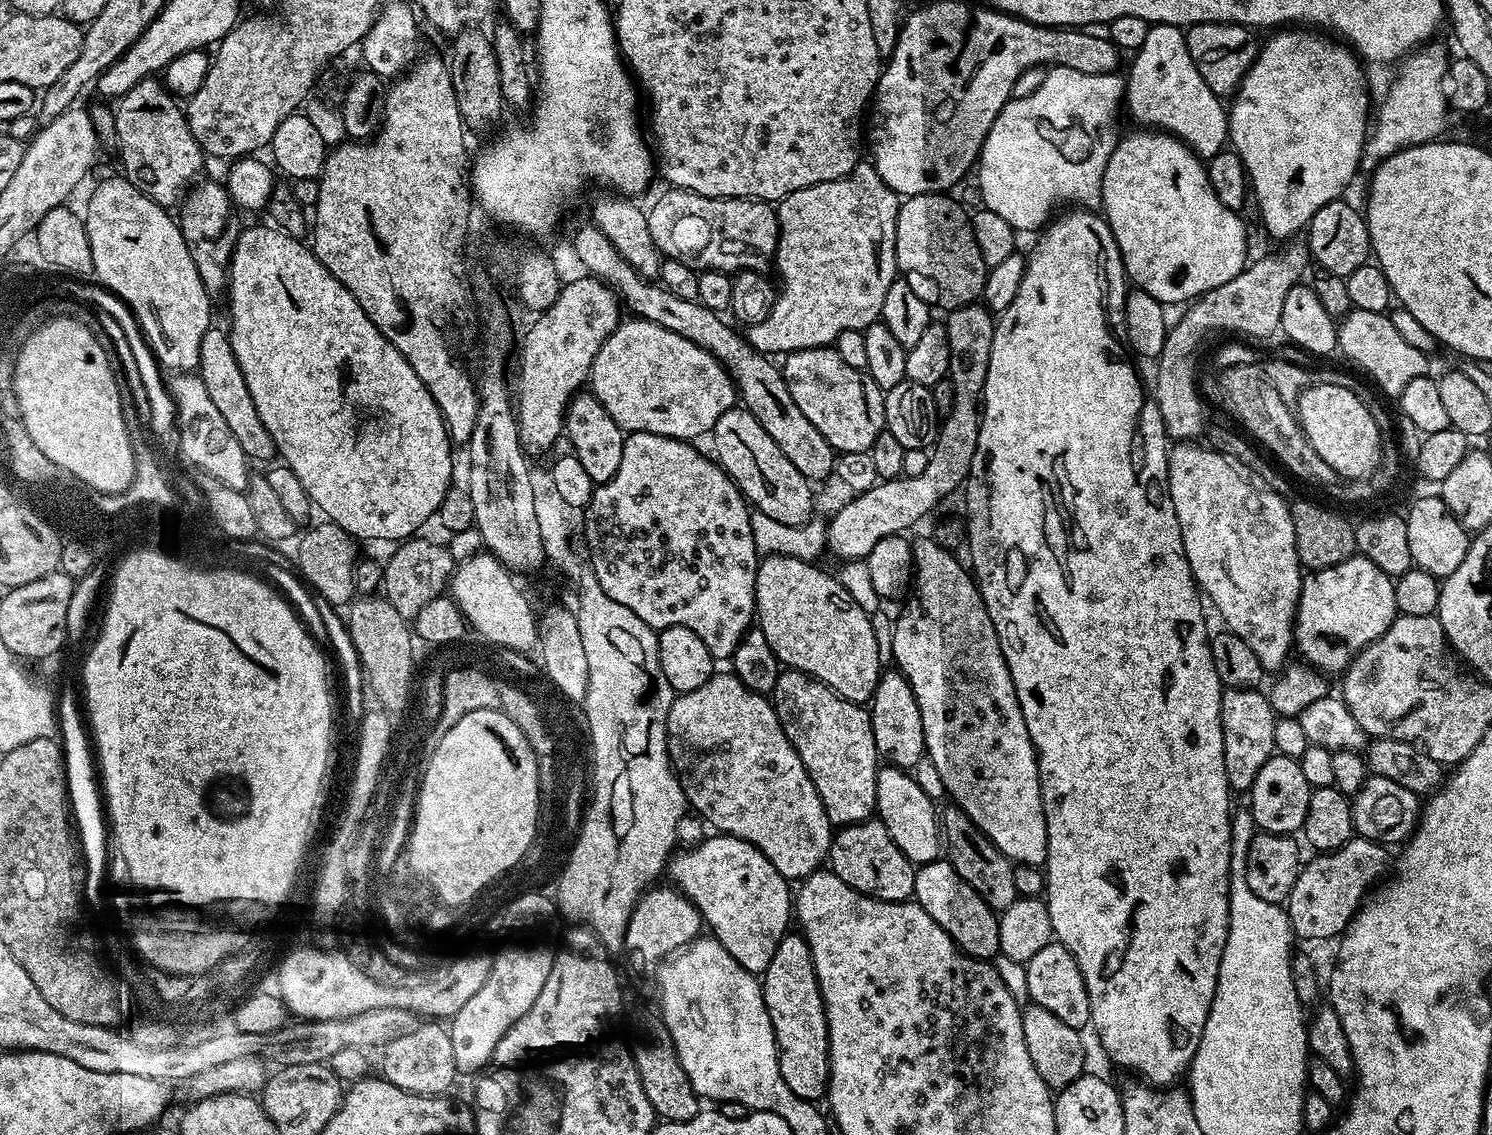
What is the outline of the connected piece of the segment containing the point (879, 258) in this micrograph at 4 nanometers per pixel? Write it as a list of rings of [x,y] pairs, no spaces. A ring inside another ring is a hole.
[[[861,162],[854,166],[854,170],[849,176],[843,176],[830,182],[818,182],[814,186],[806,186],[802,190],[794,190],[779,201],[776,208],[776,216],[780,220],[780,237],[776,247],[776,258],[774,261],[774,272],[780,275],[780,288],[775,293],[772,301],[772,309],[769,317],[764,322],[757,325],[750,325],[746,328],[746,339],[749,344],[758,352],[773,354],[787,354],[806,350],[807,348],[823,348],[831,345],[842,334],[842,330],[863,330],[880,320],[882,302],[886,302],[886,290],[890,290],[892,283],[898,279],[898,269],[896,266],[896,223],[898,222],[898,210],[902,203],[901,197],[882,182],[882,178],[877,174],[871,163]]]

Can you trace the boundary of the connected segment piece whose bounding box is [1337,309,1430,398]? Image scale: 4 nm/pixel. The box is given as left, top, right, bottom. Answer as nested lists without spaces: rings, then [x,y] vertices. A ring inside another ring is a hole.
[[[1353,309],[1337,325],[1337,347],[1339,351],[1364,368],[1380,386],[1381,390],[1392,398],[1398,398],[1414,378],[1427,375],[1427,353],[1414,349],[1398,333],[1389,315],[1383,312],[1368,312]]]

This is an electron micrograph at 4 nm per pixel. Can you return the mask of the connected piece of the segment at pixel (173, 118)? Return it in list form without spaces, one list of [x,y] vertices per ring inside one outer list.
[[[149,78],[138,82],[125,96],[119,97],[114,108],[117,122],[116,143],[118,151],[120,150],[120,160],[124,163],[123,175],[143,196],[150,197],[153,202],[166,209],[183,201],[189,189],[201,179],[200,171],[204,168],[204,160],[206,161],[204,149],[190,130],[185,109],[181,105],[179,108],[175,103],[179,104],[159,79]]]

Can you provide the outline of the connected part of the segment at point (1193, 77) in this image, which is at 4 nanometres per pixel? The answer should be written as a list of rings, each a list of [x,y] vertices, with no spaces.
[[[1153,24],[1149,27],[1146,34],[1146,42],[1142,42],[1142,46],[1131,57],[1132,69],[1126,72],[1126,112],[1129,112],[1134,119],[1137,120],[1137,125],[1143,126],[1148,130],[1159,130],[1168,133],[1170,136],[1177,136],[1183,140],[1197,156],[1201,158],[1210,158],[1214,154],[1225,151],[1226,141],[1228,140],[1228,113],[1221,97],[1215,96],[1210,90],[1210,86],[1206,86],[1206,82],[1202,78],[1202,74],[1198,74],[1198,66],[1194,66],[1194,58],[1190,58],[1190,50],[1186,46],[1186,38],[1184,37],[1185,29],[1174,24]]]

